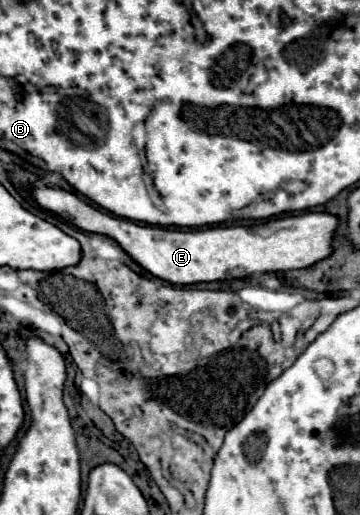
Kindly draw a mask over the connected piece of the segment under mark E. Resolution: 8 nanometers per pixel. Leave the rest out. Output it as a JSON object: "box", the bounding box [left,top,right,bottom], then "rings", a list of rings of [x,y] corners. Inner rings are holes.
{"box":[35,184,339,284],"rings":[[[37,184],[35,200],[41,208],[61,216],[83,232],[105,234],[119,242],[119,246],[147,272],[171,284],[197,284],[213,280],[247,278],[259,272],[281,272],[295,268],[309,268],[333,254],[333,236],[339,218],[329,212],[305,212],[299,216],[275,218],[255,226],[213,226],[201,230],[171,230],[137,224],[109,212],[103,212],[73,192]]]}

